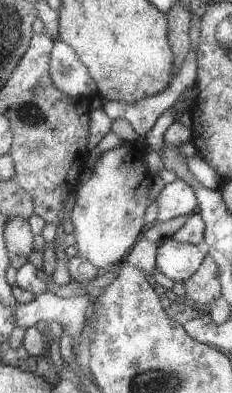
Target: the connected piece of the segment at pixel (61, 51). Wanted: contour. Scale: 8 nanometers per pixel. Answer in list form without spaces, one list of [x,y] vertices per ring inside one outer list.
[[[66,42],[55,43],[51,76],[57,88],[72,97],[98,96],[99,87],[76,50]]]

